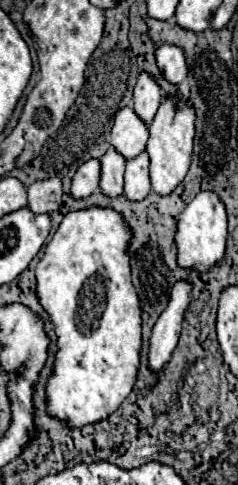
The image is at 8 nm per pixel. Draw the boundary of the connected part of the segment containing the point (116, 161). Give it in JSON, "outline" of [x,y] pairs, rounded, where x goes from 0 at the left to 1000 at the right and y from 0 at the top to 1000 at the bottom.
{"outline":[[[471,303],[445,311],[445,320],[420,328],[429,336],[429,365],[420,365],[420,394],[479,410],[513,402],[513,381],[521,381],[521,324],[487,315]]]}

